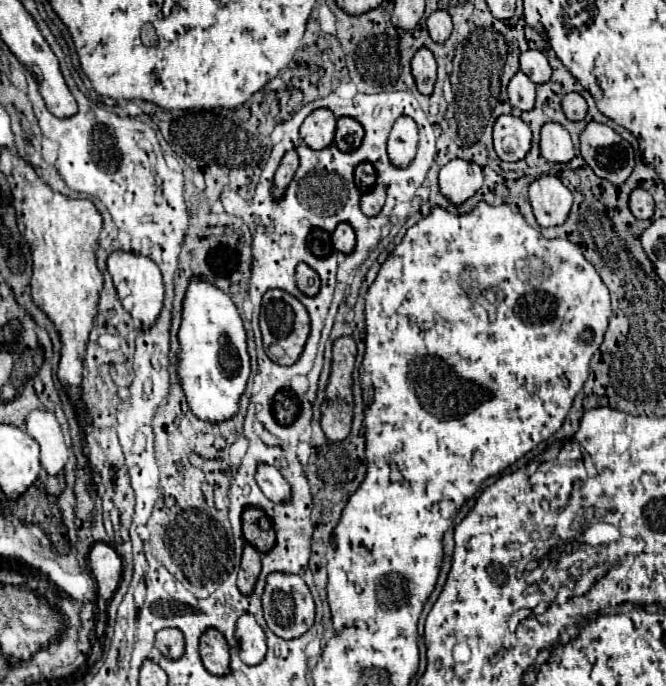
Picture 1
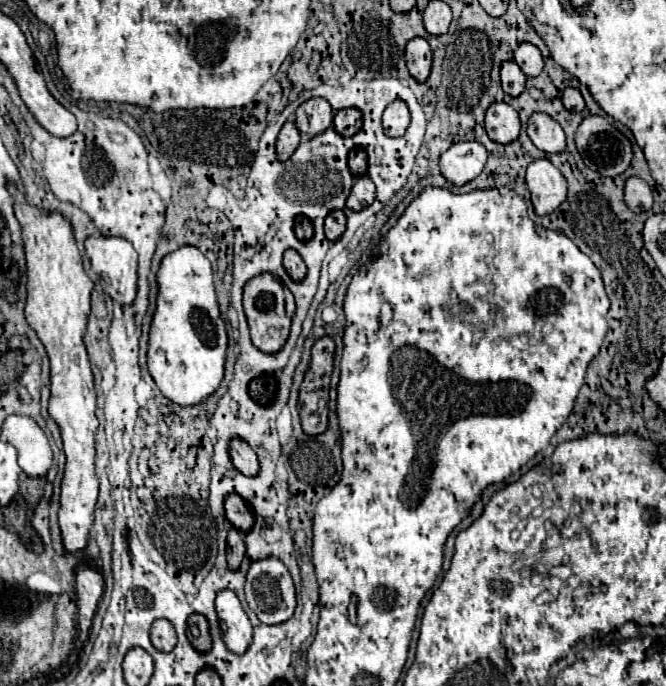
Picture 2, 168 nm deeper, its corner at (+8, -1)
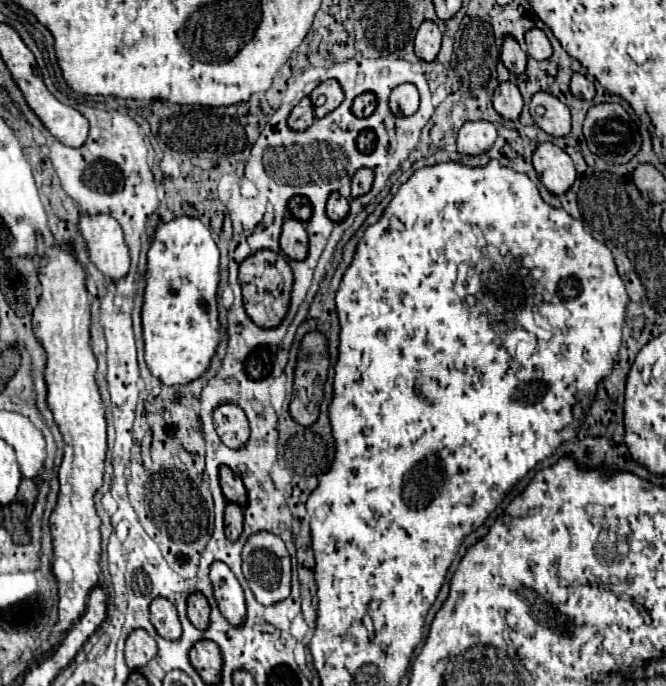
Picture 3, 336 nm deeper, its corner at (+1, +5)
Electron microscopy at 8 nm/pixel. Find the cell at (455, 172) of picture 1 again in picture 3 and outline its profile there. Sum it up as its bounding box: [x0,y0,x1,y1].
[456,122,496,156]

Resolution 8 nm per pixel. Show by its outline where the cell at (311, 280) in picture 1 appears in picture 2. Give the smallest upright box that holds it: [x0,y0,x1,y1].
[283,248,307,280]

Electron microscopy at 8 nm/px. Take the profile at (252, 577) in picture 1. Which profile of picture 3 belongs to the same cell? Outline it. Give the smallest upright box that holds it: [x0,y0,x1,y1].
[224,502,242,542]

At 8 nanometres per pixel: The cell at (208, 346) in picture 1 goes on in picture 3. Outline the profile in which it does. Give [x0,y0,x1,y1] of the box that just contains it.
[142,218,220,384]

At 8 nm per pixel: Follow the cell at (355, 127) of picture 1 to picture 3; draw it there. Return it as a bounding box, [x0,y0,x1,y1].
[352,92,376,118]

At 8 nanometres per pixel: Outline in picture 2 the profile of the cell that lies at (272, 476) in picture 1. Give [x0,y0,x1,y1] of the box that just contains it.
[229,438,259,476]

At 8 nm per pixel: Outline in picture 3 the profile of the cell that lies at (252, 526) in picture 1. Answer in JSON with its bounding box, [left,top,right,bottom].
[220,466,246,506]

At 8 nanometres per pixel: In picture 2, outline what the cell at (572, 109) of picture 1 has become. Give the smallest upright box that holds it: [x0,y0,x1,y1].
[563,88,585,112]

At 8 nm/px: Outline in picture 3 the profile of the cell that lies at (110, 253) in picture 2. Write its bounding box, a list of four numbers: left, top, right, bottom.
[80,214,130,280]

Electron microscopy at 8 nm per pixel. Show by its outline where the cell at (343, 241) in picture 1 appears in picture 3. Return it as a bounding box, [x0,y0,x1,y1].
[326,192,350,222]

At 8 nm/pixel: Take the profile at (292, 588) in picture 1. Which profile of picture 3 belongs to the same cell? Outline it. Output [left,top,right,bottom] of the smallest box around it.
[242,532,292,606]

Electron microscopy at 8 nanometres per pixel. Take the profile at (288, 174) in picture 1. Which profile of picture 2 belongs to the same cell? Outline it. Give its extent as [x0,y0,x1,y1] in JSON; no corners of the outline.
[277,120,301,160]

